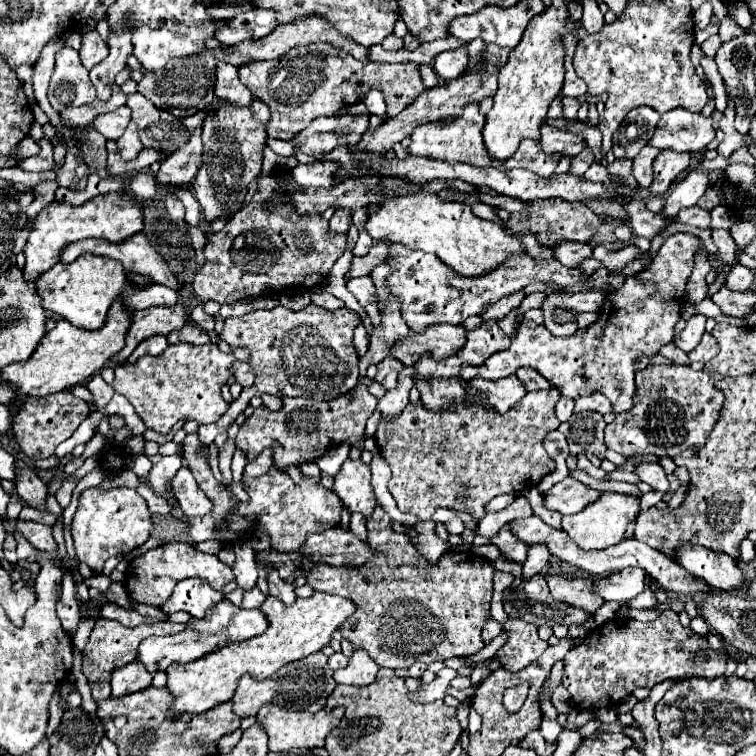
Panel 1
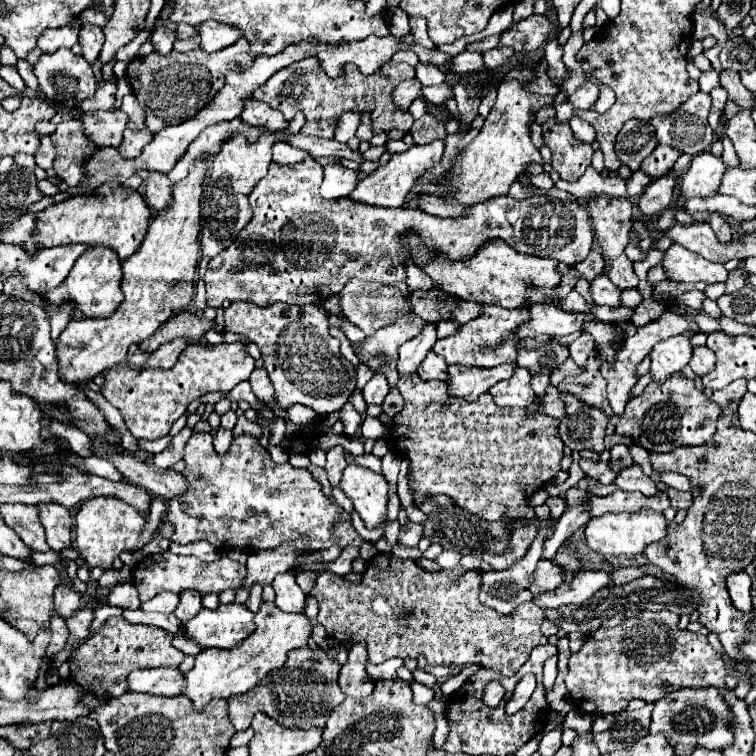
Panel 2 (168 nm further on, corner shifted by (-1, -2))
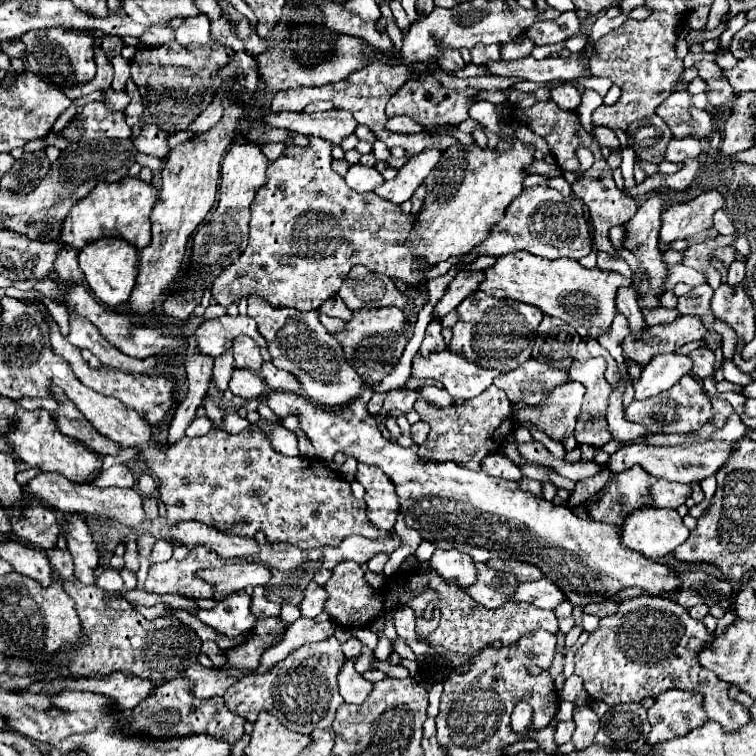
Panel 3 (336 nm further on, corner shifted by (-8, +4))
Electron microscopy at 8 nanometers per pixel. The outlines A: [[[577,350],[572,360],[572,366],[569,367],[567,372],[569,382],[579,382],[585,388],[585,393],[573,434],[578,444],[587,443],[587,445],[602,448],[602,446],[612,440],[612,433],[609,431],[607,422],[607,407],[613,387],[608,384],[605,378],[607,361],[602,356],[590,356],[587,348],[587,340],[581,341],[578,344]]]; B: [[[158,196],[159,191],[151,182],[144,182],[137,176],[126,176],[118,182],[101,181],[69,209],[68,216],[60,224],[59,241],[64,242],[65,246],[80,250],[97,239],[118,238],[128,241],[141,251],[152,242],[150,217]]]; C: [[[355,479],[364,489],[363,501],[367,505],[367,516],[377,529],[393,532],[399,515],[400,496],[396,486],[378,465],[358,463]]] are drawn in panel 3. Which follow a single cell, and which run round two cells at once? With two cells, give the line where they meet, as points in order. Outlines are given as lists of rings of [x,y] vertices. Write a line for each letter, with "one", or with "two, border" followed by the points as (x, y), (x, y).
A: one
B: one
C: one

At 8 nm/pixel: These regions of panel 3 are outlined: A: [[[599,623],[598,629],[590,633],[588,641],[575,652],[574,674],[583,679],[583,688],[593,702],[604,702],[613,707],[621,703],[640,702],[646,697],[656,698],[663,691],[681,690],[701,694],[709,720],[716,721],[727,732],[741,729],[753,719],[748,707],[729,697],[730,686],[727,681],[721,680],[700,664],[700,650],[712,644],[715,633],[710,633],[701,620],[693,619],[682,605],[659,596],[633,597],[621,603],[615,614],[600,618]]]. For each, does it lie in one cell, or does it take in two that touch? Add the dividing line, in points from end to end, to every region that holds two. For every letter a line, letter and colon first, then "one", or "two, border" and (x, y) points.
A: one

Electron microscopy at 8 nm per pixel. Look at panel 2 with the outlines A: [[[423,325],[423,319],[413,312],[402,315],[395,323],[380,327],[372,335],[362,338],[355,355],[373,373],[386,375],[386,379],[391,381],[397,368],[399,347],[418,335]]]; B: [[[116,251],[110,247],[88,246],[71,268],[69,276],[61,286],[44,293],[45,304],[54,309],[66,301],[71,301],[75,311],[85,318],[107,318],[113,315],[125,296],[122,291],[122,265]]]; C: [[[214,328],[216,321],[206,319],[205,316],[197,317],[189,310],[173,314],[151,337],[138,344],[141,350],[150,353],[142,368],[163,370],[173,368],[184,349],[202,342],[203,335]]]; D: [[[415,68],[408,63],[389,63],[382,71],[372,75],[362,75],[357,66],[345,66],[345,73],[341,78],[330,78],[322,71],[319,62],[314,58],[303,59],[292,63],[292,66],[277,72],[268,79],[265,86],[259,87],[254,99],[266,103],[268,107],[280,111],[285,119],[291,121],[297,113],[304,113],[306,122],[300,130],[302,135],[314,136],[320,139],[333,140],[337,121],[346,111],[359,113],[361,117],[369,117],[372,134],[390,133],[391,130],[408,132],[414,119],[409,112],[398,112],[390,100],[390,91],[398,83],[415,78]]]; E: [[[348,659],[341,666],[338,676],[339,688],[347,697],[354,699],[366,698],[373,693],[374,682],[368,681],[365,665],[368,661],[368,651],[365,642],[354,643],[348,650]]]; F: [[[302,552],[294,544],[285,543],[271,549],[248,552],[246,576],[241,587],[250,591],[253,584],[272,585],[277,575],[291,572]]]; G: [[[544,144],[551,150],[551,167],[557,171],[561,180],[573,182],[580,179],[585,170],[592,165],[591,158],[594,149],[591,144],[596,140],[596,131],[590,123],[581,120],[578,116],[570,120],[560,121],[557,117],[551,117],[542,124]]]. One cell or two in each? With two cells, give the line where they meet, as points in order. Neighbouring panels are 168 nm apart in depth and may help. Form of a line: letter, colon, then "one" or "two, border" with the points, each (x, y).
A: one
B: one
C: two, border (188, 345), (182, 338), (178, 337), (169, 342), (164, 342), (150, 353)
D: one
E: one
F: one
G: two, border (569, 120), (568, 125), (572, 134), (581, 142), (590, 144)

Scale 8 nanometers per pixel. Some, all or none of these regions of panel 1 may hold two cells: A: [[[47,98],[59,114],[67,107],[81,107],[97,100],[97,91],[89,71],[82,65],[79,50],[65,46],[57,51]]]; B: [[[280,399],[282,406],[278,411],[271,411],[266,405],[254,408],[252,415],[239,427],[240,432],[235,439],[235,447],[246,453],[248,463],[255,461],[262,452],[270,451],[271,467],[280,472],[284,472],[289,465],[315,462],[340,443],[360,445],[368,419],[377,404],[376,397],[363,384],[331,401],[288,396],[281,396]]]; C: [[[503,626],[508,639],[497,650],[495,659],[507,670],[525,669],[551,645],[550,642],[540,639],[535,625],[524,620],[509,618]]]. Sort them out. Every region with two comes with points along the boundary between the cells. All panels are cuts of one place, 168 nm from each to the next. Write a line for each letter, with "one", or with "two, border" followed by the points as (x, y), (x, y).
A: one
B: one
C: one

